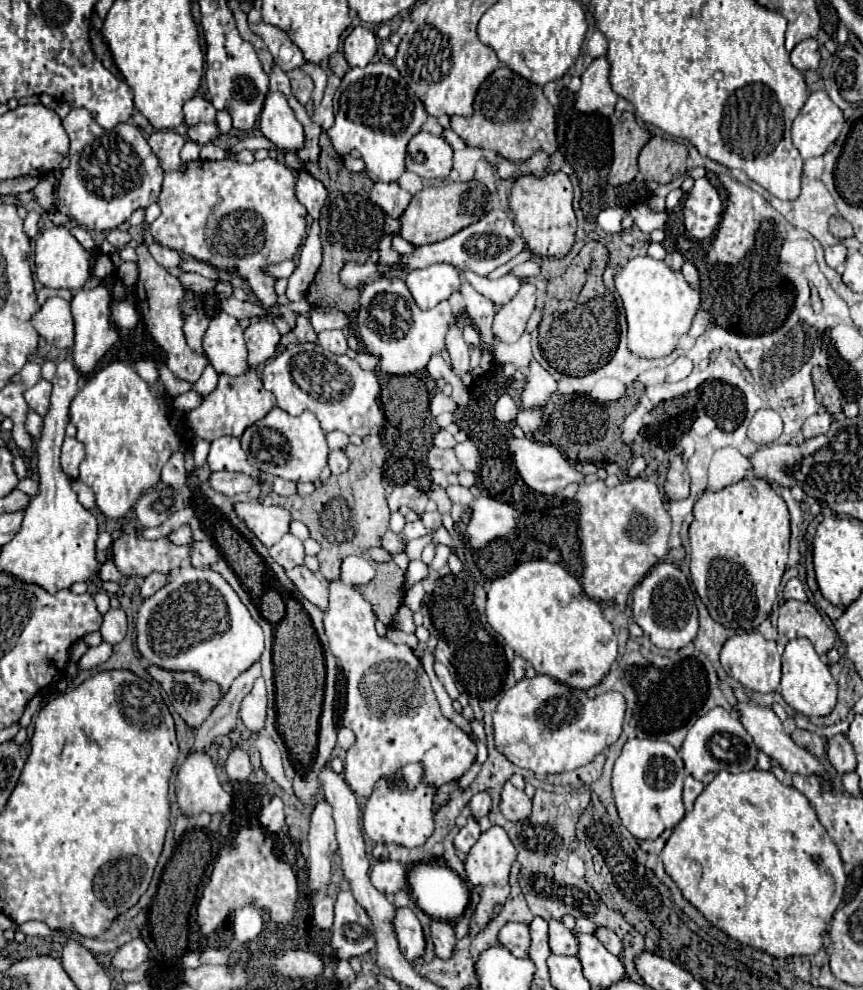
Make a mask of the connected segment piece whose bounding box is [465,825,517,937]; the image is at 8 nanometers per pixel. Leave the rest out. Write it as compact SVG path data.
M497 825L491 827L487 833L483 833L479 837L479 841L475 843L475 847L469 851L469 855L465 859L465 871L467 871L467 879L479 891L479 903L477 903L477 907L471 915L471 923L469 923L471 937L479 935L485 929L485 925L501 911L501 907L509 895L509 869L511 869L515 857L517 857L517 851L515 851L511 839Z

